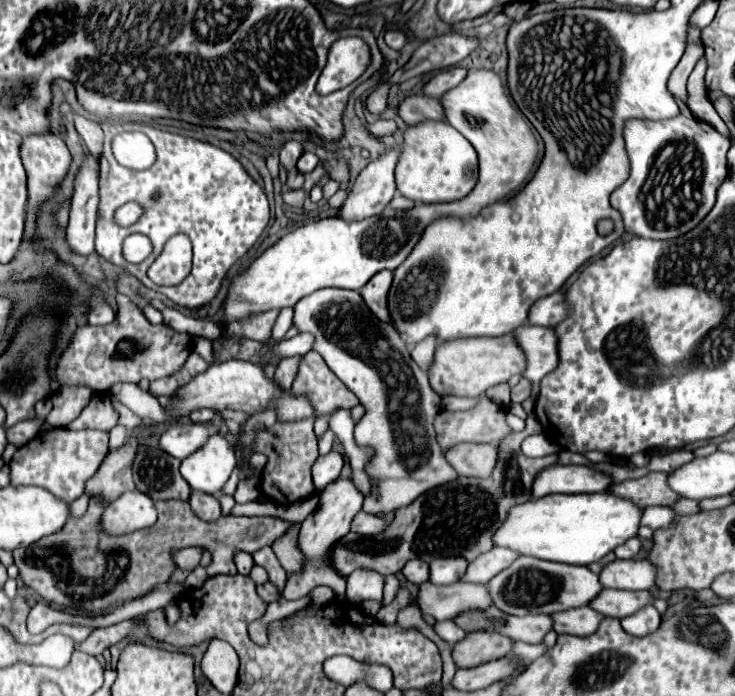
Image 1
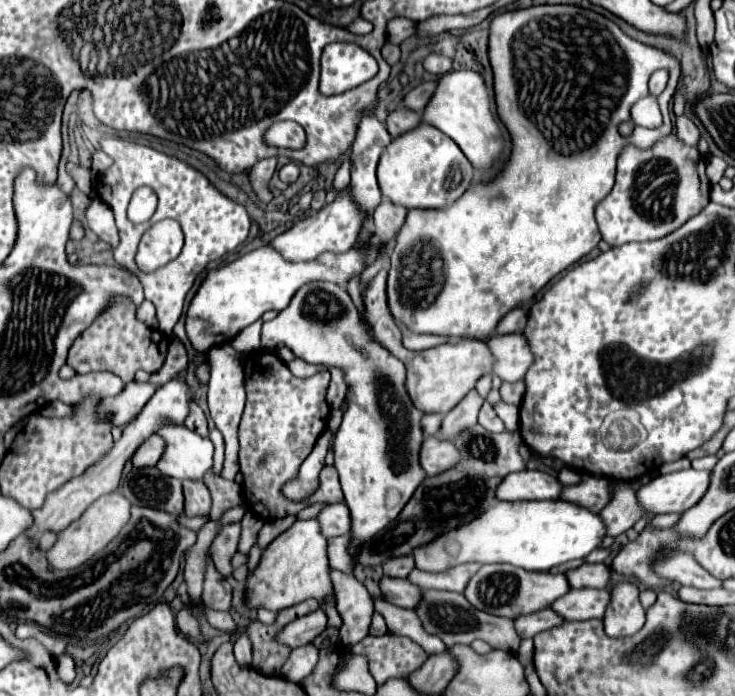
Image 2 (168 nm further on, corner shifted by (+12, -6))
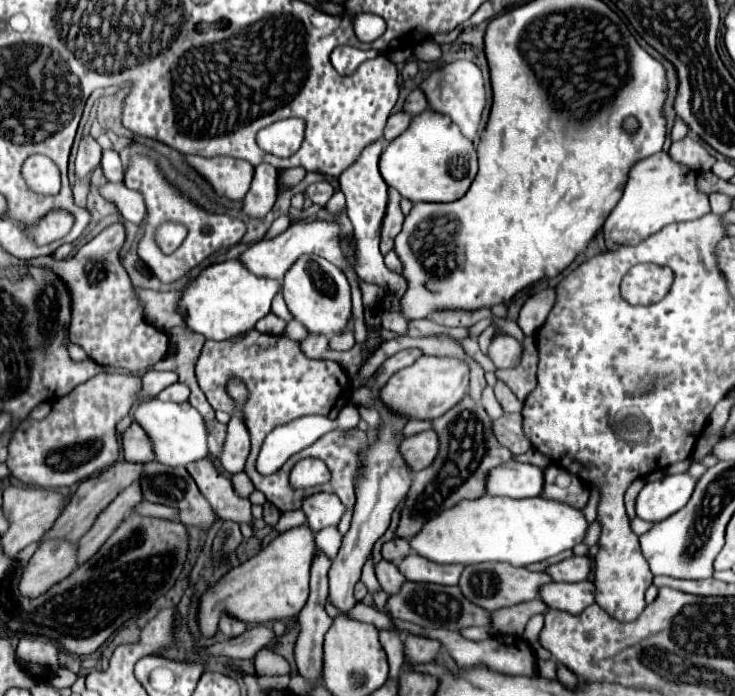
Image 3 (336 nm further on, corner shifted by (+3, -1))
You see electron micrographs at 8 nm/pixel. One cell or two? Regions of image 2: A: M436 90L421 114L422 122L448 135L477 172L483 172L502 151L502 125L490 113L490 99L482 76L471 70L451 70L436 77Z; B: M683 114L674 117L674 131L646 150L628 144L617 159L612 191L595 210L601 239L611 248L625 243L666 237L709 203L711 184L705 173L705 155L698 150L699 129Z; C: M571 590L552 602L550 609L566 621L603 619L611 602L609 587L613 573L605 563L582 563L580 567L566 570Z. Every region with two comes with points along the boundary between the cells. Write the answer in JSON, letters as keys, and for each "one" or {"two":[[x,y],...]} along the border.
{"A":"one","B":{"two":[[674,131],[674,134],[680,140],[697,149]]},"C":{"two":[[608,588],[583,587],[571,589]]}}

